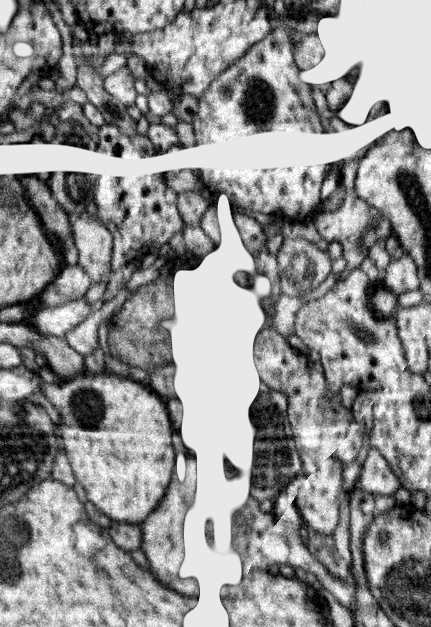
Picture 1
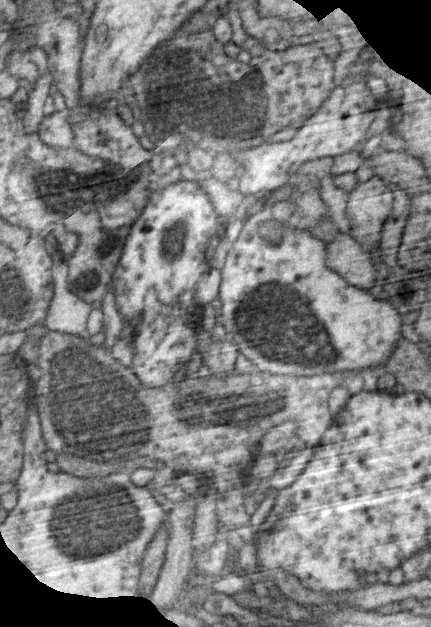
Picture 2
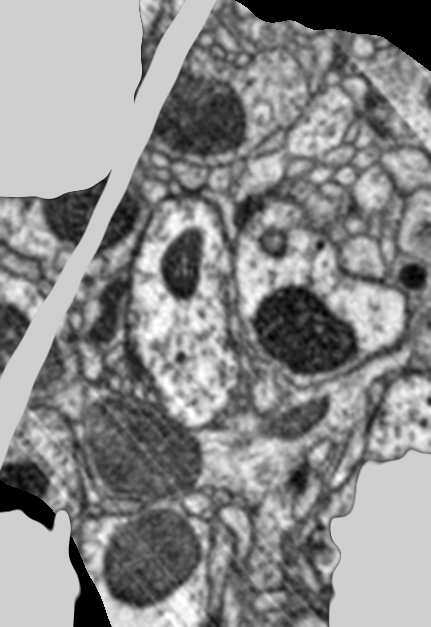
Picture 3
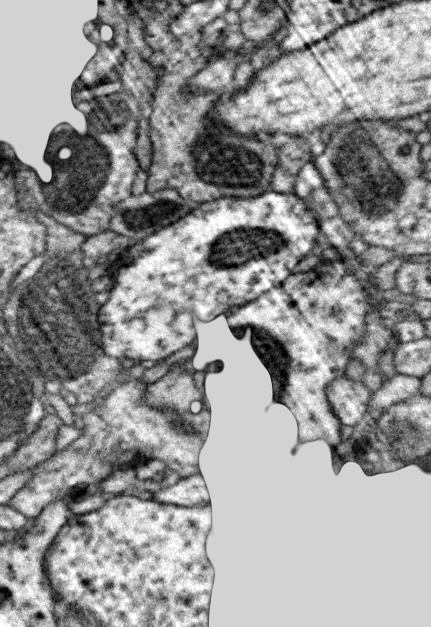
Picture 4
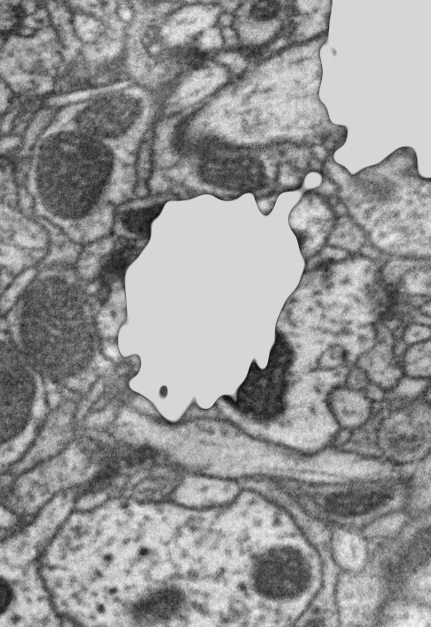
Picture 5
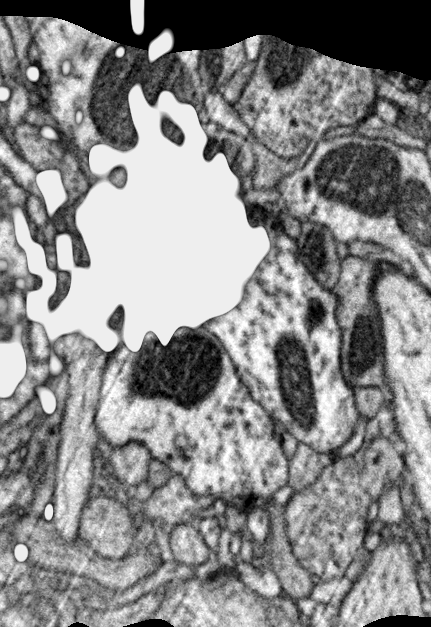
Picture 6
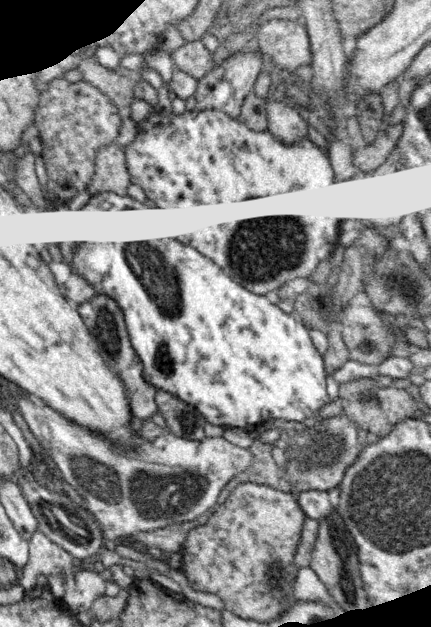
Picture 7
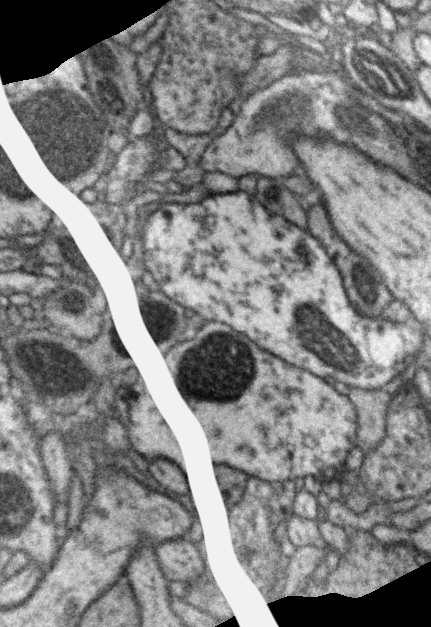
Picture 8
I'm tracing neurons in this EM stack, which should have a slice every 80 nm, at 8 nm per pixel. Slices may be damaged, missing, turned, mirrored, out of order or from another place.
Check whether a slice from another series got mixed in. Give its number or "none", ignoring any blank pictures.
1

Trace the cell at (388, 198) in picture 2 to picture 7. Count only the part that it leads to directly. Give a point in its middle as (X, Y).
(191, 56)

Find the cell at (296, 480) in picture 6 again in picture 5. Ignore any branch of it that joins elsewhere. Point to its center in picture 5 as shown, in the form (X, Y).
(347, 235)

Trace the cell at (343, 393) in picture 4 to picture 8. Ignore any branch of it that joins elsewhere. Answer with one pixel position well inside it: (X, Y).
(168, 475)

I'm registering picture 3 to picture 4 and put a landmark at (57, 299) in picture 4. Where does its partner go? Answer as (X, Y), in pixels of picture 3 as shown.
(125, 441)

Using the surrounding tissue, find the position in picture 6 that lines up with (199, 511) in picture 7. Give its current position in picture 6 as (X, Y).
(334, 145)

